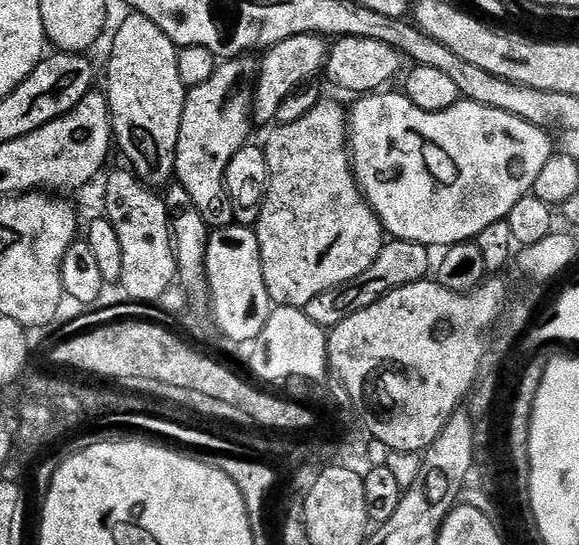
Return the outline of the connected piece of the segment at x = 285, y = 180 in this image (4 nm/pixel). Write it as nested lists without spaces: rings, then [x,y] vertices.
[[[321,101],[314,109],[309,109],[302,115],[298,121],[293,121],[290,125],[285,125],[282,129],[277,129],[269,137],[269,142],[264,142],[265,158],[269,168],[269,190],[265,196],[265,202],[261,208],[261,214],[255,226],[257,238],[259,239],[259,255],[261,256],[261,266],[263,267],[263,283],[267,283],[269,299],[274,306],[286,305],[287,307],[304,310],[315,295],[323,295],[367,271],[371,263],[379,255],[383,244],[383,226],[377,212],[375,212],[368,201],[365,200],[365,194],[362,193],[357,178],[353,175],[353,166],[351,164],[351,150],[347,144],[347,109],[337,101]]]

